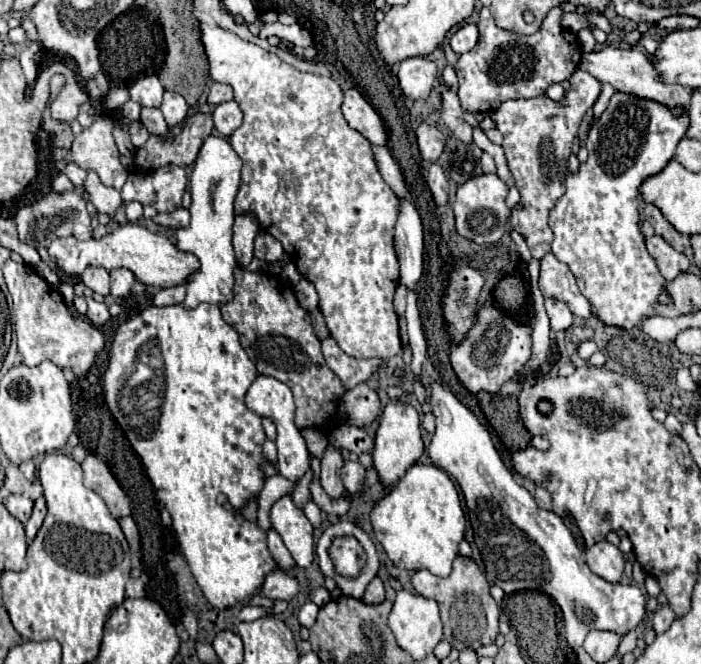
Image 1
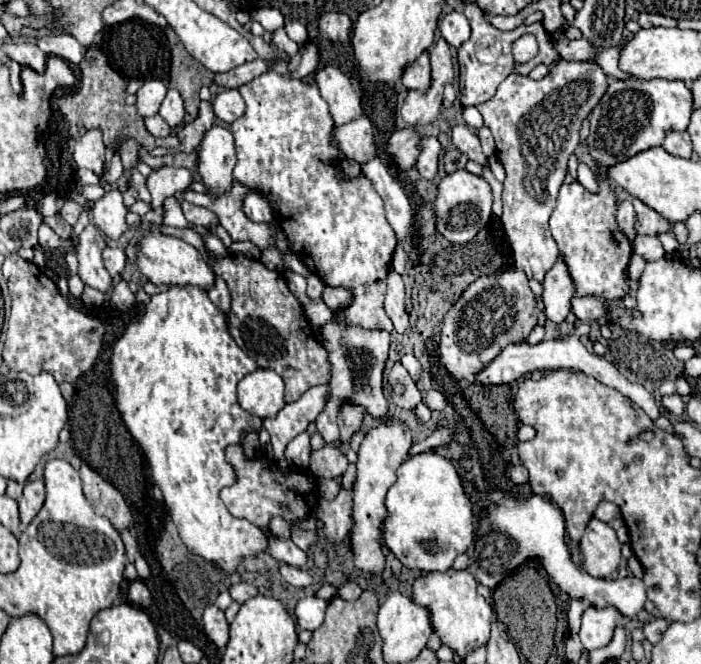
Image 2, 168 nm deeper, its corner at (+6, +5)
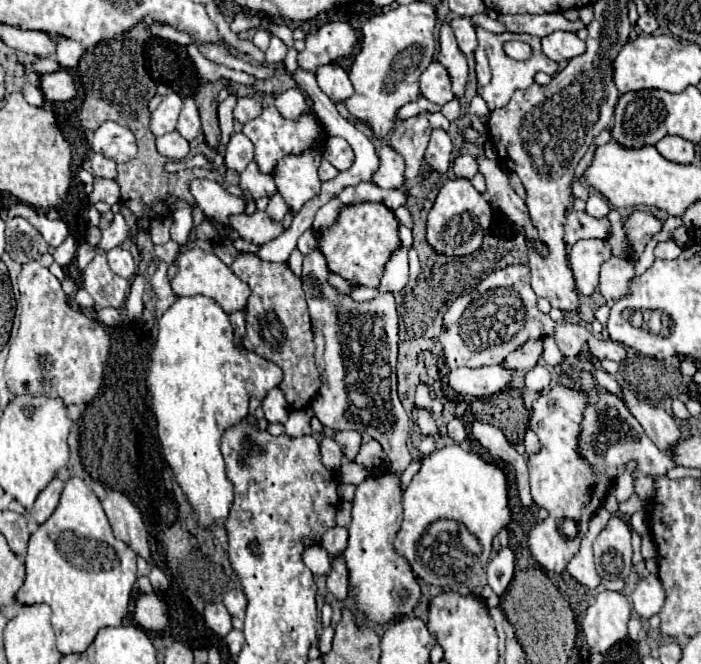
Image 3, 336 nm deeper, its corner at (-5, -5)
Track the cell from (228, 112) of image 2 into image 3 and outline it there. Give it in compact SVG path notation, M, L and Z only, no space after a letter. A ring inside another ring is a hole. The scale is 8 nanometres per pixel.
M244 96L244 98L238 98L238 104L234 108L234 118L240 120L242 124L246 124L248 120L256 118L260 112L262 112L262 104L258 100L254 100L254 98Z

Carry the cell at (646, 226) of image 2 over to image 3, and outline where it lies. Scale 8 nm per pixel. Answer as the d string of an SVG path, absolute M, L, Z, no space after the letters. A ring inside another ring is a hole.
M634 210L624 220L626 244L634 252L634 258L644 250L644 246L650 242L650 238L660 232L660 228L662 228L662 222L644 210Z

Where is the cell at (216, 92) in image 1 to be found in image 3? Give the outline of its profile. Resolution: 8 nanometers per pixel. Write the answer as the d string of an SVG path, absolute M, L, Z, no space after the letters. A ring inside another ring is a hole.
M328 22L316 34L306 36L306 48L298 54L300 68L314 72L316 66L350 56L358 44L354 28L346 22Z

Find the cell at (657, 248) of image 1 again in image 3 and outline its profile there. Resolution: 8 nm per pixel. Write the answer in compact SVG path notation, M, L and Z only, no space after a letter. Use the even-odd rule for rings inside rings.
M666 240L666 242L658 242L654 248L654 256L656 258L664 258L664 260L672 260L678 258L682 252L682 248L674 242L674 240Z

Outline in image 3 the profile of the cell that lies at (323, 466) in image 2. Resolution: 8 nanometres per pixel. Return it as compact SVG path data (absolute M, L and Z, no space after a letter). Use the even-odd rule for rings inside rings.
M324 434L320 440L320 454L322 454L322 462L332 470L338 472L340 470L340 460L342 460L342 450L340 446L334 442L332 436Z

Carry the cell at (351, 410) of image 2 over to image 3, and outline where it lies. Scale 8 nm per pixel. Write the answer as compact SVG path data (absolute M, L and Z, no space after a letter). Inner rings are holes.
M346 430L346 432L336 432L336 442L342 448L344 456L348 460L354 460L358 450L360 450L360 434L356 430Z

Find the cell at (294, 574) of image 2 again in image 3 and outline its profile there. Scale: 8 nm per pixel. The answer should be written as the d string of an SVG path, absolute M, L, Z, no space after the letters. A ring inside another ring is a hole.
M342 554L336 556L334 566L332 566L332 570L330 570L326 576L326 588L328 588L328 592L332 592L334 598L340 600L340 602L348 596L348 570L346 570L346 566L344 566Z

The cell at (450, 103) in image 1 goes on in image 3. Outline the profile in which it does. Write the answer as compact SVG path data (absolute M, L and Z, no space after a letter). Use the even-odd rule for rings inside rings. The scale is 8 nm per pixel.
M478 156L478 164L480 164L480 172L486 178L488 200L496 208L500 208L516 226L522 228L526 242L534 248L536 254L548 256L548 246L538 240L538 232L530 220L530 212L528 212L526 202L508 184L508 172L496 160L490 160L484 156Z

